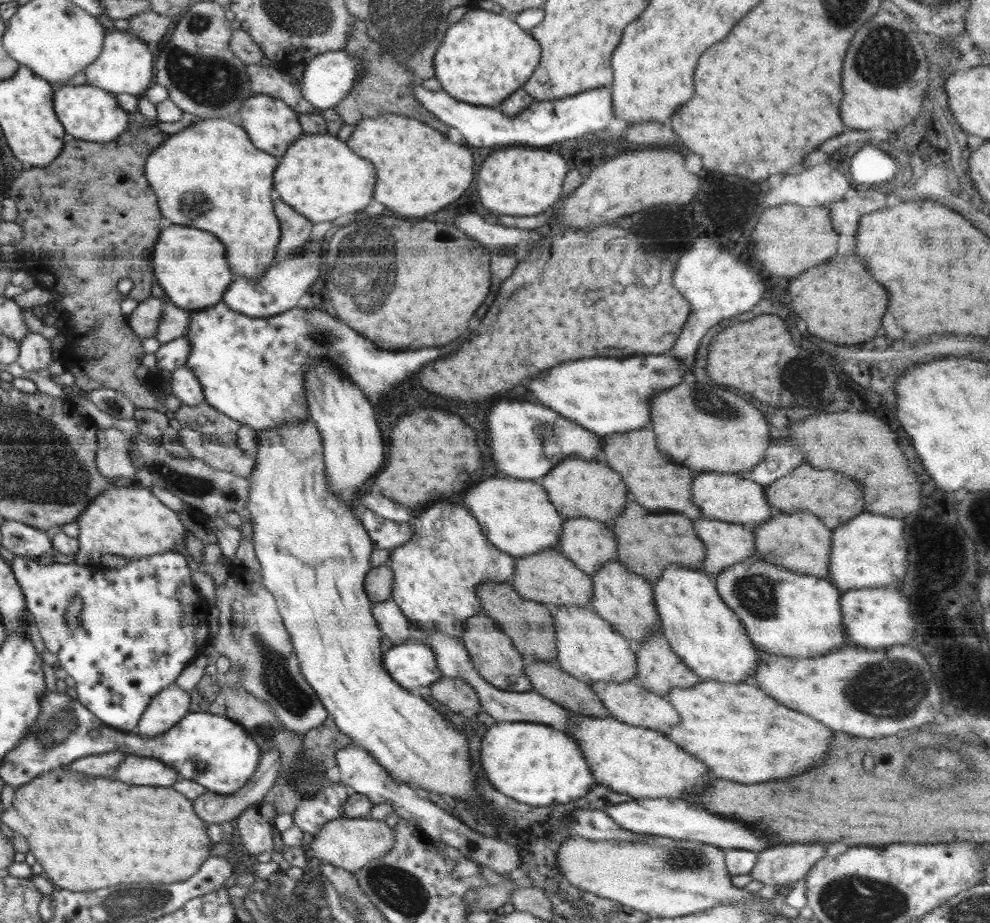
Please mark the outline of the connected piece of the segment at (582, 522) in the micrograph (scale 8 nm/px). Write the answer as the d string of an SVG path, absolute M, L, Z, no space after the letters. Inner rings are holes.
M564 518L558 550L592 577L603 564L616 560L618 542L610 527L594 518Z

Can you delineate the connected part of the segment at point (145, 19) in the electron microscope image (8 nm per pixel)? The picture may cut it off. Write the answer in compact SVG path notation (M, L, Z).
M151 10L142 11L136 16L128 18L130 28L127 31L136 38L150 45L166 36L166 30L172 24L172 17L153 13Z

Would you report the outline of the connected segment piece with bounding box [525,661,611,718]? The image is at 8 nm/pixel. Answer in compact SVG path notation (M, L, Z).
M527 662L525 673L533 684L533 690L568 711L594 718L611 716L590 684L580 682L576 677L564 672L555 662Z

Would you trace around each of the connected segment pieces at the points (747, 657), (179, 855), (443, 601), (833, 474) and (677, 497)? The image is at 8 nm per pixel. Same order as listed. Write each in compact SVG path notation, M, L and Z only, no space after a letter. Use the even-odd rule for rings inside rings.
M668 565L653 583L653 599L660 620L660 634L669 642L671 651L702 679L718 682L746 682L757 669L761 656L750 640L738 615L721 599L713 576L700 569Z
M70 766L58 768L42 774L35 781L18 788L15 792L12 806L2 816L2 822L12 831L19 832L28 841L30 850L34 852L36 860L41 864L43 876L52 882L55 888L70 890L72 892L96 891L98 888L108 888L114 884L128 884L128 882L180 882L186 880L199 871L199 868L210 857L213 842L207 833L207 824L193 812L193 801L182 794L178 794L171 787L162 786L130 786L124 782L116 782L110 778L92 778L82 772L70 771Z
M433 502L424 508L420 517L412 518L413 537L402 547L390 551L386 564L393 570L392 600L419 630L438 630L462 640L468 618L483 614L476 589L481 582L510 582L515 573L515 557L498 550L485 537L480 523L466 507L446 502Z
M806 463L797 466L790 474L769 484L765 489L768 504L776 511L794 514L808 511L818 517L828 528L836 528L860 514L864 508L862 490L848 475L836 469L818 470ZM812 488L812 490L810 490Z
M651 424L640 430L608 434L601 437L603 444L597 460L615 470L626 482L634 500L652 513L684 513L691 521L701 518L701 510L691 497L696 474L691 469L672 463L658 450L655 432Z

